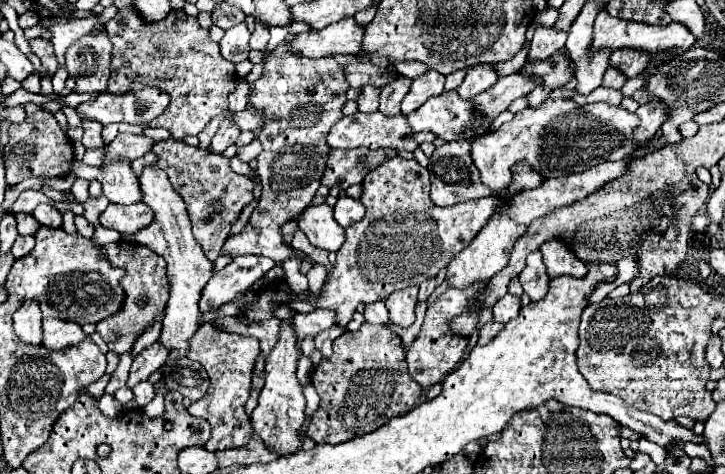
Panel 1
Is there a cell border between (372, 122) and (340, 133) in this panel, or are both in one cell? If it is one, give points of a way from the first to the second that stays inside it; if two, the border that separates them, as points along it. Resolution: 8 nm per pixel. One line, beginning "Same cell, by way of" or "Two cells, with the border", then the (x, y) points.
Same cell, by way of (356, 129)

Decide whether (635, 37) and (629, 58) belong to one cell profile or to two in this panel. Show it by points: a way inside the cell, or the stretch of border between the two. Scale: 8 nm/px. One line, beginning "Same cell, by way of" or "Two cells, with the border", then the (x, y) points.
Two cells, with the border (613, 50), (625, 48), (641, 49), (641, 52), (648, 52), (649, 54), (653, 54), (655, 56)

